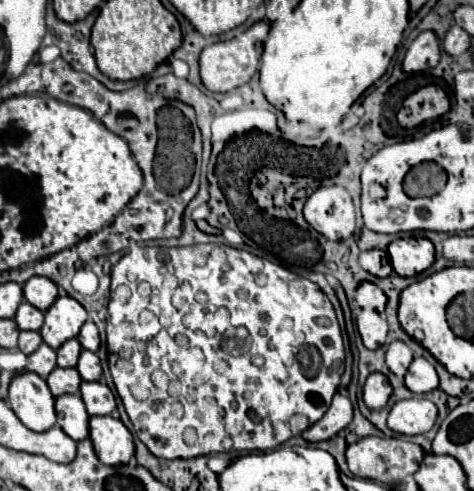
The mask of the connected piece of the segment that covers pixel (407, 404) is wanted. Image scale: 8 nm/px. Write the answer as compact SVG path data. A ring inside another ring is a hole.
M412 397L394 403L388 415L388 427L400 435L428 433L436 423L438 409L426 397Z

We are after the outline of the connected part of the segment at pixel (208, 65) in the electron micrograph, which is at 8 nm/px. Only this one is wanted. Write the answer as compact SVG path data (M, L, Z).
M258 21L244 33L236 35L234 39L220 41L220 43L206 47L204 53L200 55L200 77L202 77L202 83L206 85L206 89L210 89L214 93L226 93L226 91L232 91L232 89L248 83L260 63L262 45L268 35L268 29L270 27L264 21Z

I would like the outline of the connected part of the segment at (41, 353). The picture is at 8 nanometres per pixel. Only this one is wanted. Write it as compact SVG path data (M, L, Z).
M42 343L32 355L28 355L28 371L40 377L48 377L54 367L56 367L56 351L46 343Z

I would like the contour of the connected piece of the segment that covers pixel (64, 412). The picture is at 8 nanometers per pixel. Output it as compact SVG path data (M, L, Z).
M80 395L56 397L56 415L58 415L58 425L62 427L62 431L70 435L74 441L82 441L88 437L90 415L84 409L84 401L80 401Z

